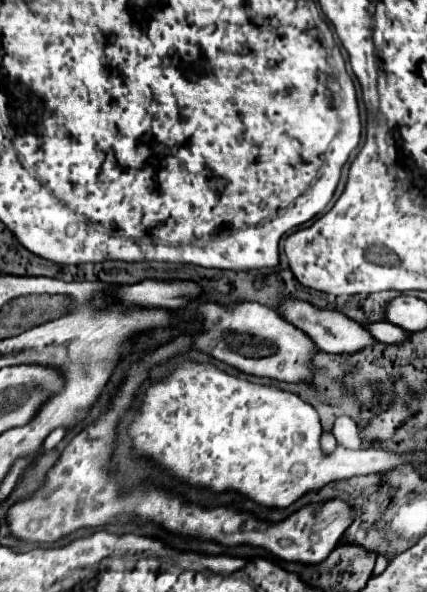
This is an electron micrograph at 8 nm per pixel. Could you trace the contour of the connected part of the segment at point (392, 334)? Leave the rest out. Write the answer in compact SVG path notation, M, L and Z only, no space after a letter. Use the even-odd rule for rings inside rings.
M375 321L375 323L369 323L369 325L363 325L373 337L375 341L383 341L383 343L399 343L401 337L407 333L403 329L395 329L391 323L387 321Z

